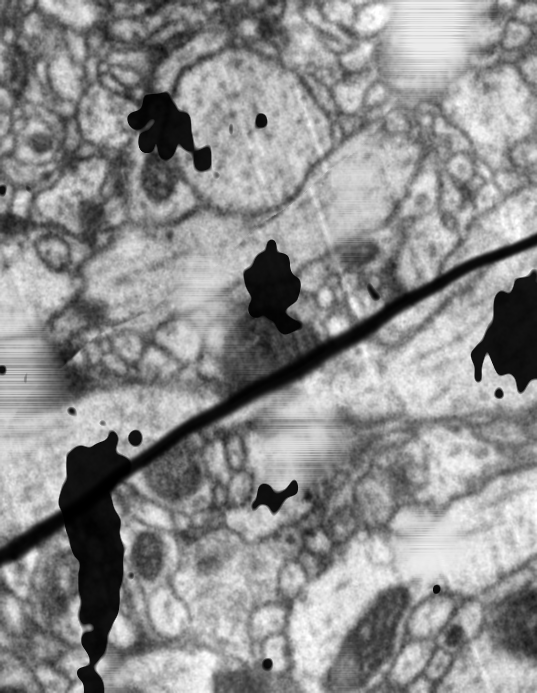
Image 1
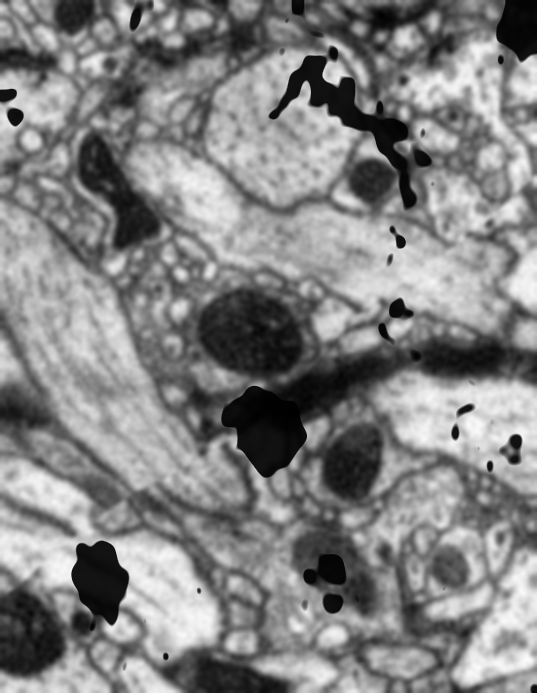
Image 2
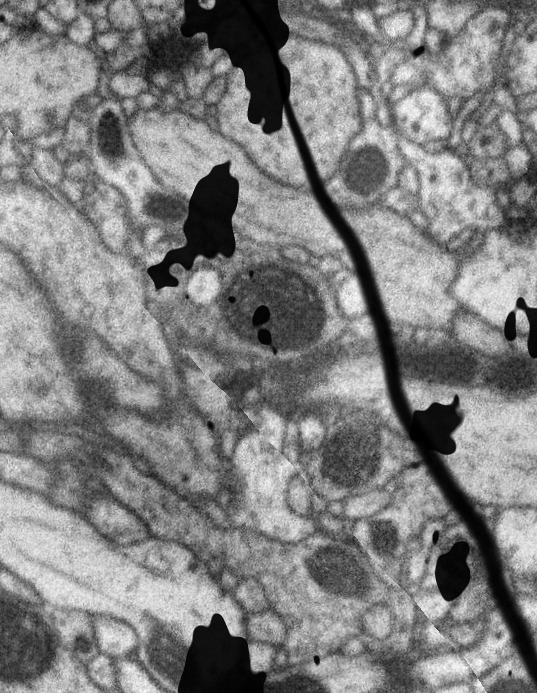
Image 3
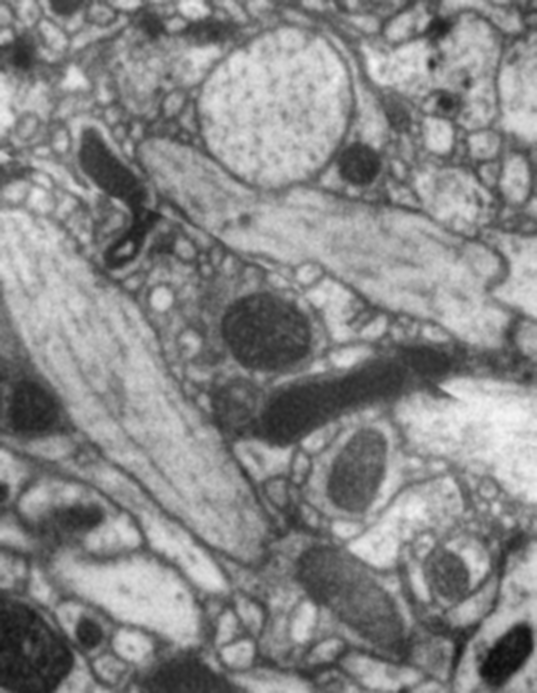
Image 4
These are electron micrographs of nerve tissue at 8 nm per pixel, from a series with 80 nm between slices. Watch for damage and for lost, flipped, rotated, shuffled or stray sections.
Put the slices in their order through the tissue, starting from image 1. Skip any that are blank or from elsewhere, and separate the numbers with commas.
1, 3, 2, 4

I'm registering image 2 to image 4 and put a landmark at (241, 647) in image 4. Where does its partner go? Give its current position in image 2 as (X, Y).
(239, 634)

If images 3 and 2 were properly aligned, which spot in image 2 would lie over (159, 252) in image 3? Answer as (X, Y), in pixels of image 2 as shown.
(143, 277)

